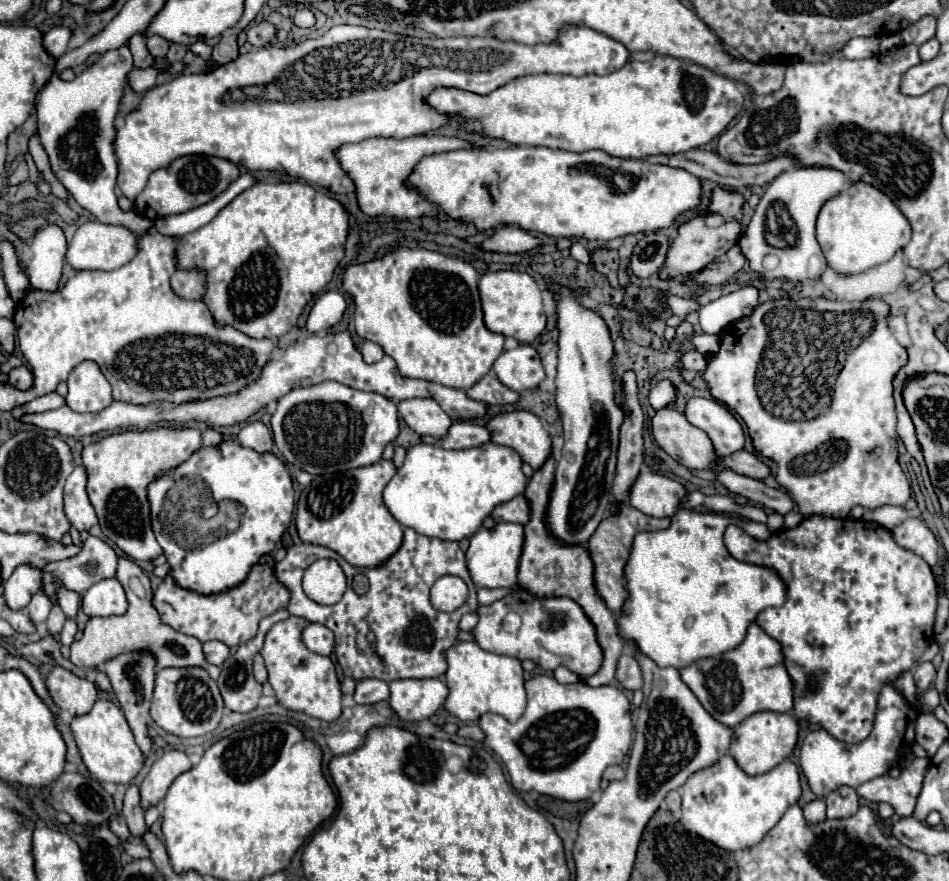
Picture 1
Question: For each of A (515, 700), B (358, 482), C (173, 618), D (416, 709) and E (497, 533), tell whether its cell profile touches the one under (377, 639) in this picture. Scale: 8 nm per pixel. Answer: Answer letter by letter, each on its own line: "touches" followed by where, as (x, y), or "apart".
A: touches (445, 657)
B: touches (357, 565)
C: touches (282, 585)
D: touches (416, 678)
E: touches (469, 573)

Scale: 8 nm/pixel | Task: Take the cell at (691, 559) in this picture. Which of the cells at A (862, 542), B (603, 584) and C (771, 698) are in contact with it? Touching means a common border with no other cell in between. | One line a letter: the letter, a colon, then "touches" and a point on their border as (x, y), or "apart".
A: touches (755, 564)
B: touches (628, 558)
C: touches (721, 653)

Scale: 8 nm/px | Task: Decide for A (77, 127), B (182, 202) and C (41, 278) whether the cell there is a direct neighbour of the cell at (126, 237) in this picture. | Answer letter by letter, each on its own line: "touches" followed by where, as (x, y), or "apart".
A: touches (116, 225)
B: apart
C: touches (64, 253)

